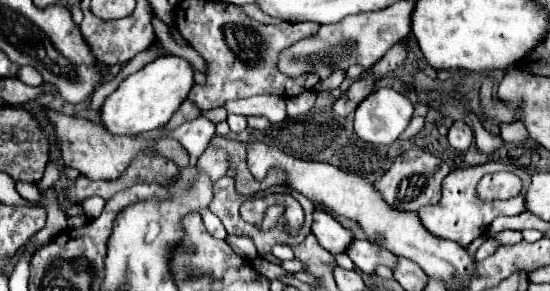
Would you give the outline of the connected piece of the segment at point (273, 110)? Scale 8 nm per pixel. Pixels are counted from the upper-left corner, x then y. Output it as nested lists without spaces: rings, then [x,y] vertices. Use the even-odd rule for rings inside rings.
[[[256,95],[250,99],[236,99],[226,103],[228,113],[238,113],[238,115],[264,115],[272,123],[280,123],[286,119],[286,103],[284,97],[276,95]]]

